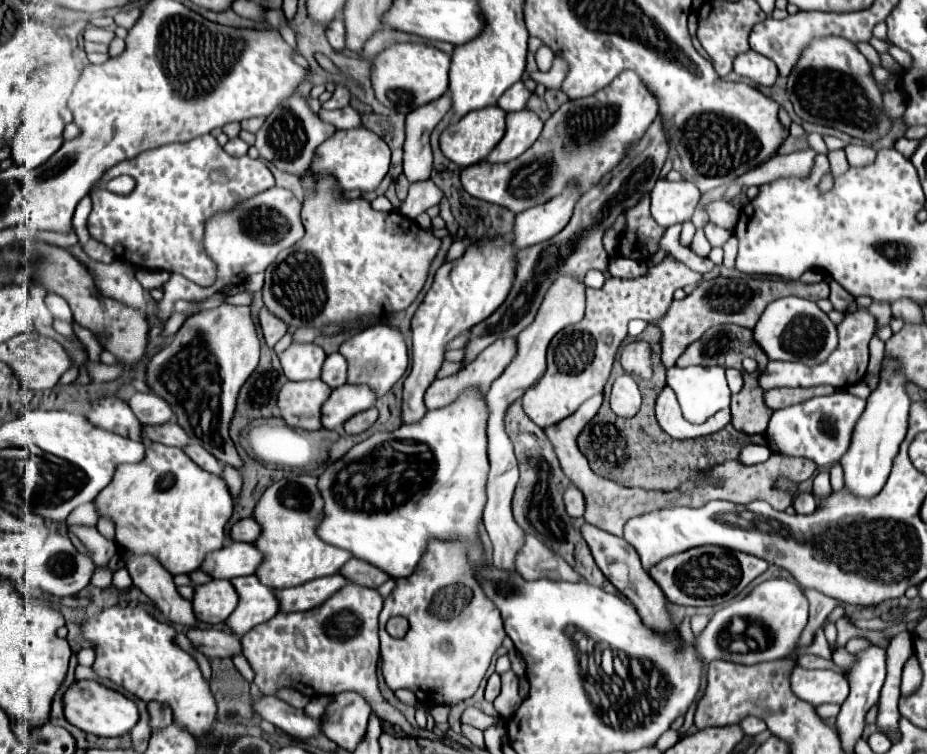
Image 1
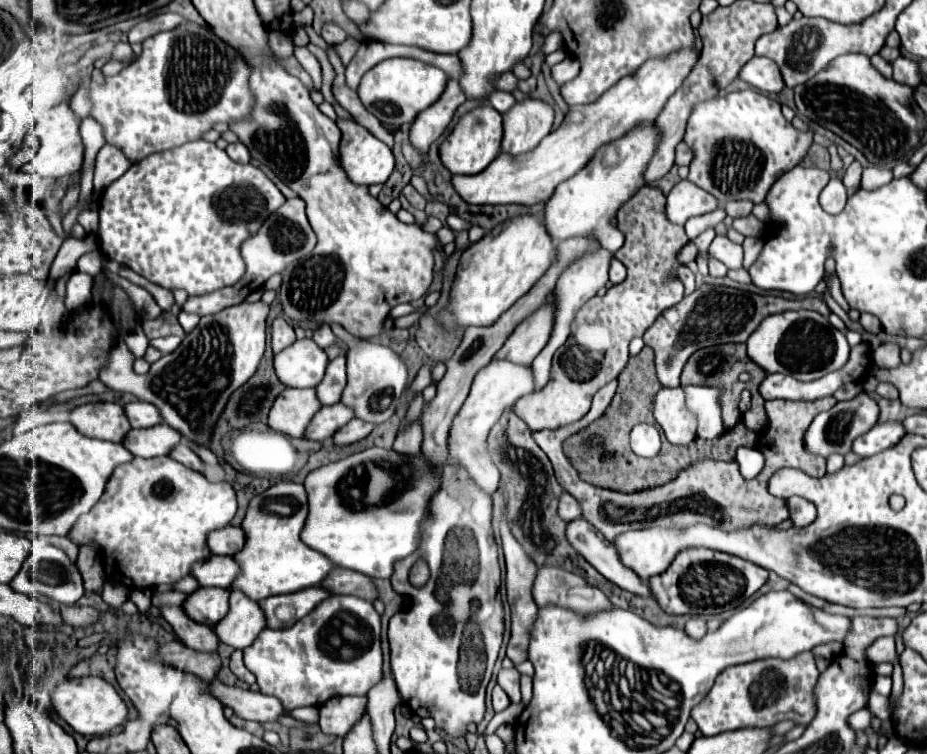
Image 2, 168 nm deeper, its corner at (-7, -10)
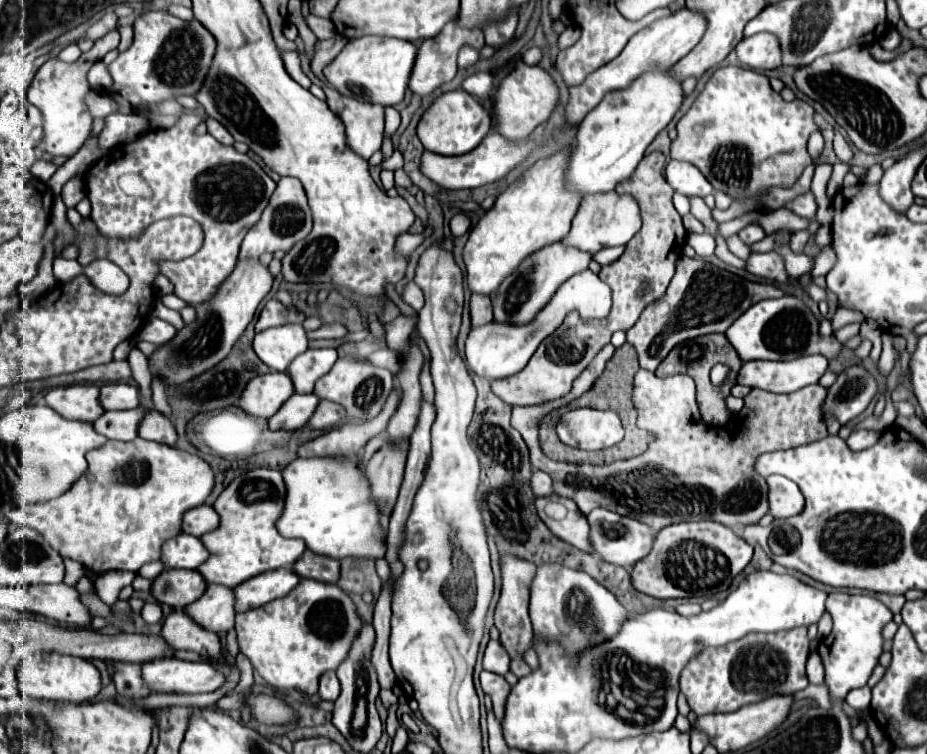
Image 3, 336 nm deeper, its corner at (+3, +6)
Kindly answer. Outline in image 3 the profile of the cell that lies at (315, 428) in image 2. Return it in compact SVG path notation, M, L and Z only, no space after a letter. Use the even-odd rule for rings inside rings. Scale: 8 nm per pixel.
M292 394L292 400L288 400L288 404L284 404L284 408L276 412L276 416L268 418L268 428L288 432L302 428L314 414L318 402L320 400L314 394Z

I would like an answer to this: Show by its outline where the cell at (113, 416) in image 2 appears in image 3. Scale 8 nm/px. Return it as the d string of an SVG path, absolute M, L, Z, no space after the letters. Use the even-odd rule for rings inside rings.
M94 384L56 386L46 392L46 404L68 420L94 422L104 408L100 406L100 390Z

